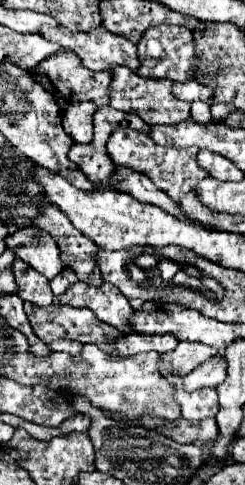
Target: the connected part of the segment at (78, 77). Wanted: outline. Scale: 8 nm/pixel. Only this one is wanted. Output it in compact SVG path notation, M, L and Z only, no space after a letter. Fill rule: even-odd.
M55 52L55 56L45 58L39 70L53 80L55 90L67 102L95 102L97 106L109 104L109 72L89 72L81 66L73 52Z

